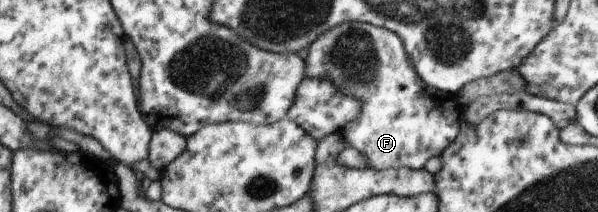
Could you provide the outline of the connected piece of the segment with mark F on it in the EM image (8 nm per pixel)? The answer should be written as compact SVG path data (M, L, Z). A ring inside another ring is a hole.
M350 21L324 32L312 42L308 50L306 78L328 78L334 90L356 98L356 102L360 100L360 116L342 126L338 136L348 142L348 147L356 148L360 154L364 154L368 160L368 169L424 169L430 158L440 156L456 140L463 113L463 104L457 103L459 96L430 87L420 78L396 32L368 23Z

